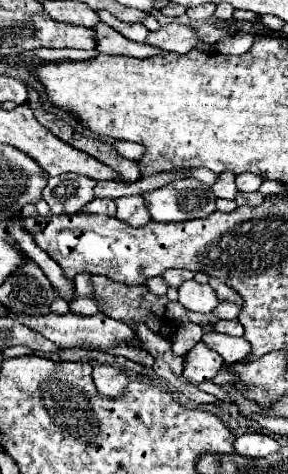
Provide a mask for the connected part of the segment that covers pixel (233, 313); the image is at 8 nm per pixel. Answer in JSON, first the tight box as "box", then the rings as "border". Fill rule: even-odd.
{"box":[213,301,243,319],"border":[[[223,301],[213,309],[213,315],[217,319],[237,319],[243,305],[235,305],[235,301]]]}

